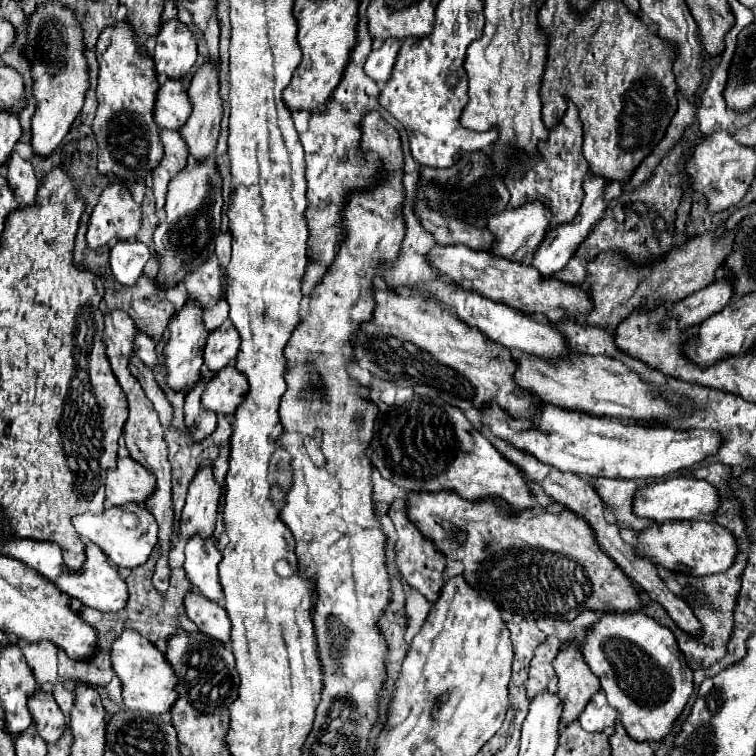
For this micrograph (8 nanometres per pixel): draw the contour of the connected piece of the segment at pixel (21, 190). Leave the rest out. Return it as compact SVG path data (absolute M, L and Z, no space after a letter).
M13 151L9 155L5 167L7 167L7 181L9 181L11 189L15 191L19 203L23 203L23 205L35 203L35 195L37 195L39 181L35 177L35 171L33 171L31 161L21 159L19 153Z

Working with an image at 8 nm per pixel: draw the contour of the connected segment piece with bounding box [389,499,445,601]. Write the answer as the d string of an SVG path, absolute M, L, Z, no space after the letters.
M395 499L389 507L389 517L397 529L397 567L403 575L403 579L413 587L417 589L421 595L425 595L429 601L435 601L439 597L439 591L443 587L443 569L445 569L445 555L439 553L439 549L433 545L431 539L427 539L419 529L417 525L407 517L407 501L405 499Z

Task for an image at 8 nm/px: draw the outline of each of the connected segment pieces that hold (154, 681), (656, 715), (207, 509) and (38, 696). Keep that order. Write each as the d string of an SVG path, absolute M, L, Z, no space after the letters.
M123 629L123 633L111 645L111 665L123 685L123 705L145 713L165 713L177 699L177 677L163 653L135 629Z
M643 611L605 613L587 631L583 659L601 679L609 705L621 713L623 727L637 743L663 741L695 691L693 671L685 665L671 629L657 625Z
M203 463L191 481L187 501L181 513L181 539L193 537L193 533L201 533L201 537L211 537L217 519L217 507L221 497L221 485L215 481L213 465Z
M35 691L29 697L29 711L33 721L37 723L37 733L47 741L55 743L65 729L65 715L61 713L59 705L55 703L51 693Z

